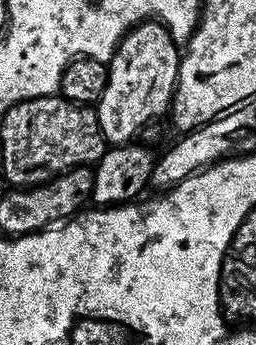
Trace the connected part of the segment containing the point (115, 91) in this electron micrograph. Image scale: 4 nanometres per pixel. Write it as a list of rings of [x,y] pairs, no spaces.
[[[149,18],[143,24],[136,24],[120,39],[108,64],[106,90],[94,105],[98,126],[109,145],[131,144],[144,127],[159,121],[159,116],[169,115],[181,55],[178,42],[159,20]]]

